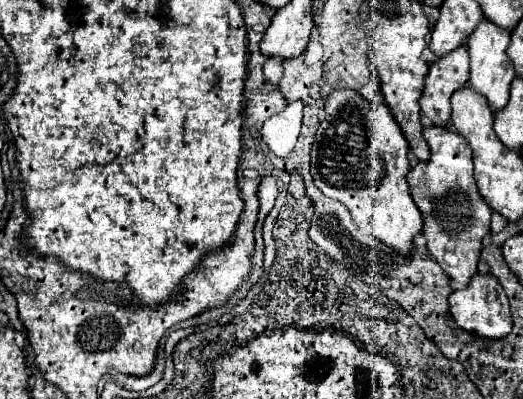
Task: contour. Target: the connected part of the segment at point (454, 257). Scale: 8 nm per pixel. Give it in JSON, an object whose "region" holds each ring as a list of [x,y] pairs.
{"region":[[[424,128],[424,138],[430,146],[430,162],[418,162],[408,172],[408,186],[418,210],[424,216],[426,248],[440,264],[446,276],[462,286],[478,272],[478,258],[482,250],[482,238],[490,232],[490,206],[478,196],[474,184],[470,146],[464,136],[450,128]]]}

